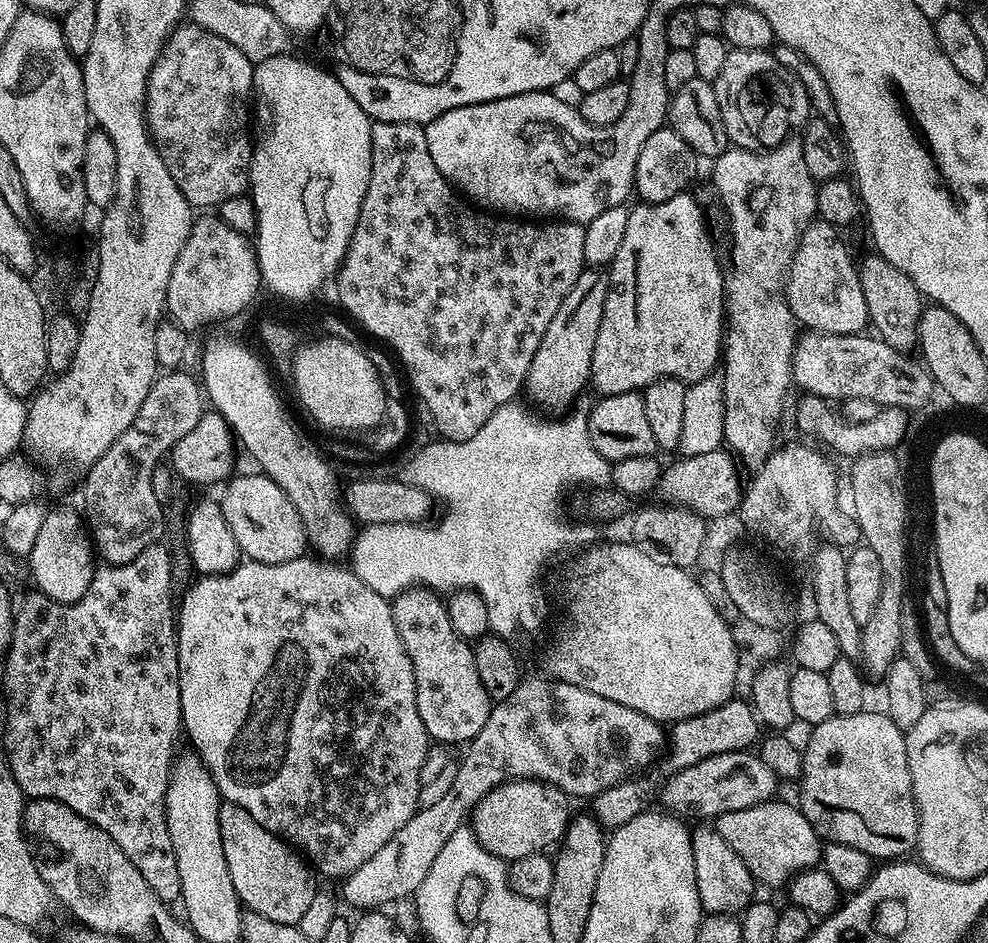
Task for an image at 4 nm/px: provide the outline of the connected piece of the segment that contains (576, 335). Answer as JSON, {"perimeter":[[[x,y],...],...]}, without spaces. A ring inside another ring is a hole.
{"perimeter":[[[585,267],[580,277],[574,282],[572,289],[566,294],[562,306],[558,306],[558,314],[550,318],[550,326],[546,326],[546,334],[542,334],[542,342],[538,346],[538,354],[534,354],[534,362],[530,362],[530,370],[526,381],[526,392],[544,404],[572,404],[576,395],[588,388],[592,379],[592,359],[594,358],[594,342],[598,342],[598,326],[602,326],[602,310],[606,306],[608,293],[608,277],[595,267]]]}

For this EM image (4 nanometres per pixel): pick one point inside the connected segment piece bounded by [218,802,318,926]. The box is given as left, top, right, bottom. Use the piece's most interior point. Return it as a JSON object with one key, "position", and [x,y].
{"position":[270,878]}

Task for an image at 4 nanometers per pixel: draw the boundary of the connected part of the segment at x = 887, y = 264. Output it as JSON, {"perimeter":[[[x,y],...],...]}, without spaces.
{"perimeter":[[[870,250],[859,261],[860,281],[866,294],[868,314],[877,335],[888,345],[902,351],[911,351],[919,343],[919,324],[924,309],[924,297],[910,277],[898,266],[875,250]]]}

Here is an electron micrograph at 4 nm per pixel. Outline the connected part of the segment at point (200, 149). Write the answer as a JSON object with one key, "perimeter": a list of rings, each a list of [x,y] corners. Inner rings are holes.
{"perimeter":[[[184,22],[174,29],[172,37],[164,43],[160,57],[150,70],[144,107],[144,113],[148,115],[148,130],[160,151],[160,157],[170,170],[170,178],[174,178],[178,190],[182,190],[186,202],[193,209],[212,210],[222,202],[249,191],[248,171],[252,165],[254,147],[250,135],[253,67],[253,61],[248,60],[238,46],[230,46],[226,38],[218,38],[218,34],[210,34],[210,30]]]}

